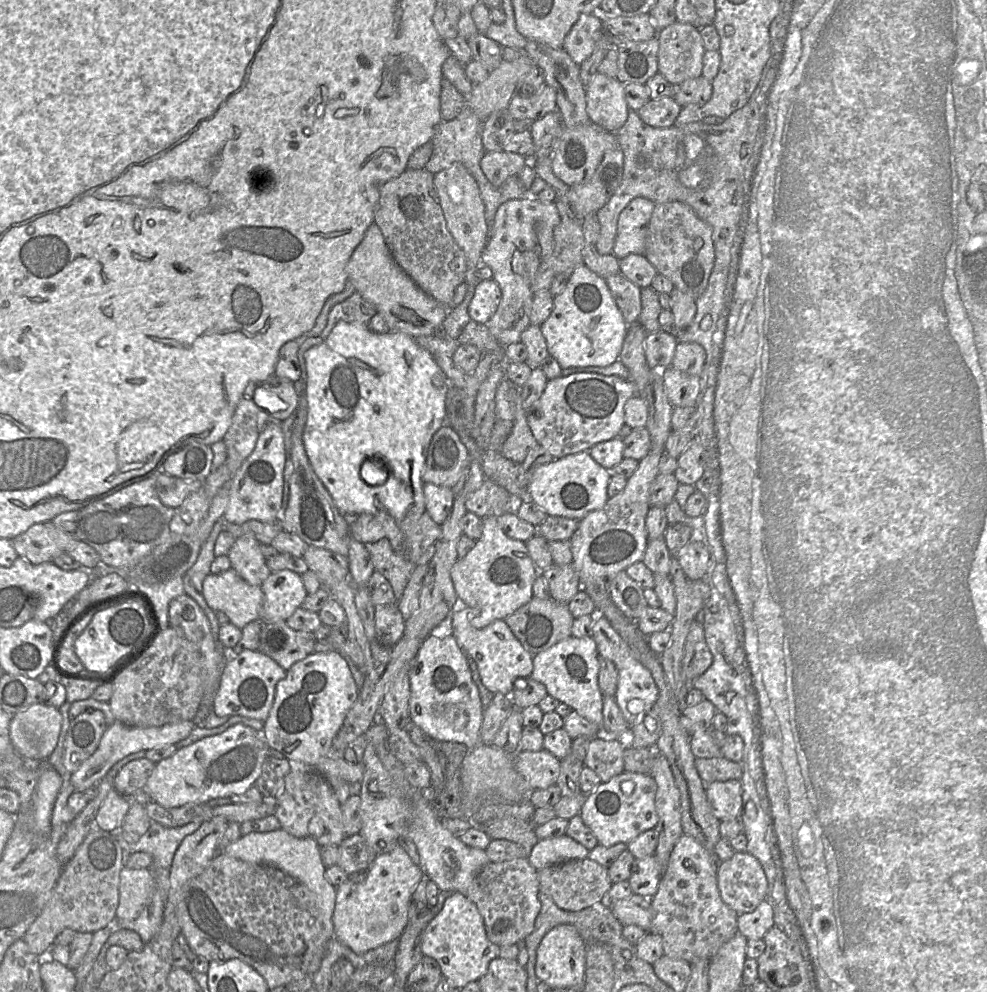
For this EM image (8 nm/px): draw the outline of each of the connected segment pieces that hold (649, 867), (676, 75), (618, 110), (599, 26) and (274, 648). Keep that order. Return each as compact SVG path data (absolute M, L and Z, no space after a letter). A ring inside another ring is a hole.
M655 856L635 859L628 879L632 892L651 898L657 892L663 872Z
M675 21L657 33L658 73L672 85L702 75L705 48L700 28Z
M599 72L591 76L584 87L586 111L591 123L613 133L623 126L629 112L624 85L617 78Z
M581 14L566 35L563 49L577 65L581 65L591 56L603 34L603 18L600 14Z
M261 620L258 651L269 656L284 670L314 653L313 632L291 629L283 620Z

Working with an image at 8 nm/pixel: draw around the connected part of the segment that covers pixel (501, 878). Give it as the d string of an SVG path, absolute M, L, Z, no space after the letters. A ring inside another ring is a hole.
M526 858L489 862L469 886L466 897L477 906L488 939L499 947L523 942L533 931L541 909L537 871ZM501 919L507 919L509 925L504 931L495 933L493 926Z

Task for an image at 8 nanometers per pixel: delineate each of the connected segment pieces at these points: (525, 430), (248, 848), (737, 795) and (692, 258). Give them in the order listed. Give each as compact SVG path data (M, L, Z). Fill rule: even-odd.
M517 388L514 395L513 416L514 425L503 443L500 453L504 457L521 464L538 443L527 424L526 412L521 404L520 388Z
M282 828L270 832L251 832L241 836L227 846L223 853L227 856L255 864L272 865L304 884L315 896L321 914L321 931L315 941L315 954L308 965L308 975L314 975L320 968L328 942L334 937L333 914L336 905L336 887L326 877L326 867L321 855L321 846L311 838L297 838Z
M740 780L706 784L705 792L711 810L718 820L740 819L743 805Z
M683 202L656 203L647 227L644 256L675 288L696 299L705 291L714 266L712 229Z

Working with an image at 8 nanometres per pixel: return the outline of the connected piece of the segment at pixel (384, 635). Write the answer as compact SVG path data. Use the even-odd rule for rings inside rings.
M397 604L374 607L376 639L387 647L393 647L403 635L405 620Z

